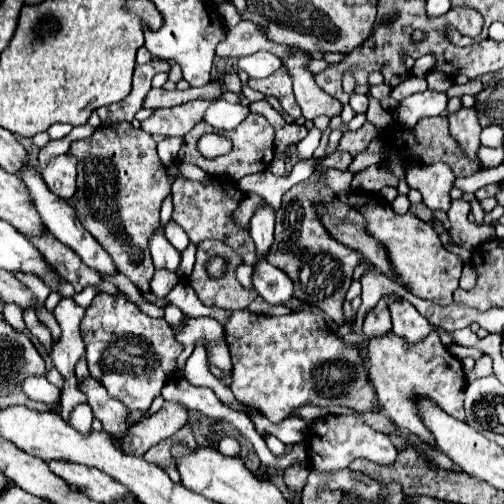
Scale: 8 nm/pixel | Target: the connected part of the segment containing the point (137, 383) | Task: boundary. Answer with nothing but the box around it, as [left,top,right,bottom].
[80,292,184,410]

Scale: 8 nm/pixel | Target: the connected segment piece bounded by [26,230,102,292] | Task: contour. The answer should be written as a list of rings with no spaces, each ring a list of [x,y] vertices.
[[[44,230],[40,236],[26,236],[26,238],[60,272],[60,276],[74,286],[76,292],[80,292],[88,284],[100,284],[102,282],[98,272],[94,272],[90,266],[86,266],[72,248],[64,246],[48,230]]]

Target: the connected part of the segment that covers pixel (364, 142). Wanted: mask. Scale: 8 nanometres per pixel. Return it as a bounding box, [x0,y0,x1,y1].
[338,122,378,158]

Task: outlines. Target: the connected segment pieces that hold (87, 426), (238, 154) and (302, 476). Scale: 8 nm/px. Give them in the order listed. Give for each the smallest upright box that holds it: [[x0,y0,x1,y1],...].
[[68,404,94,436],[178,113,274,180],[284,462,308,492]]

